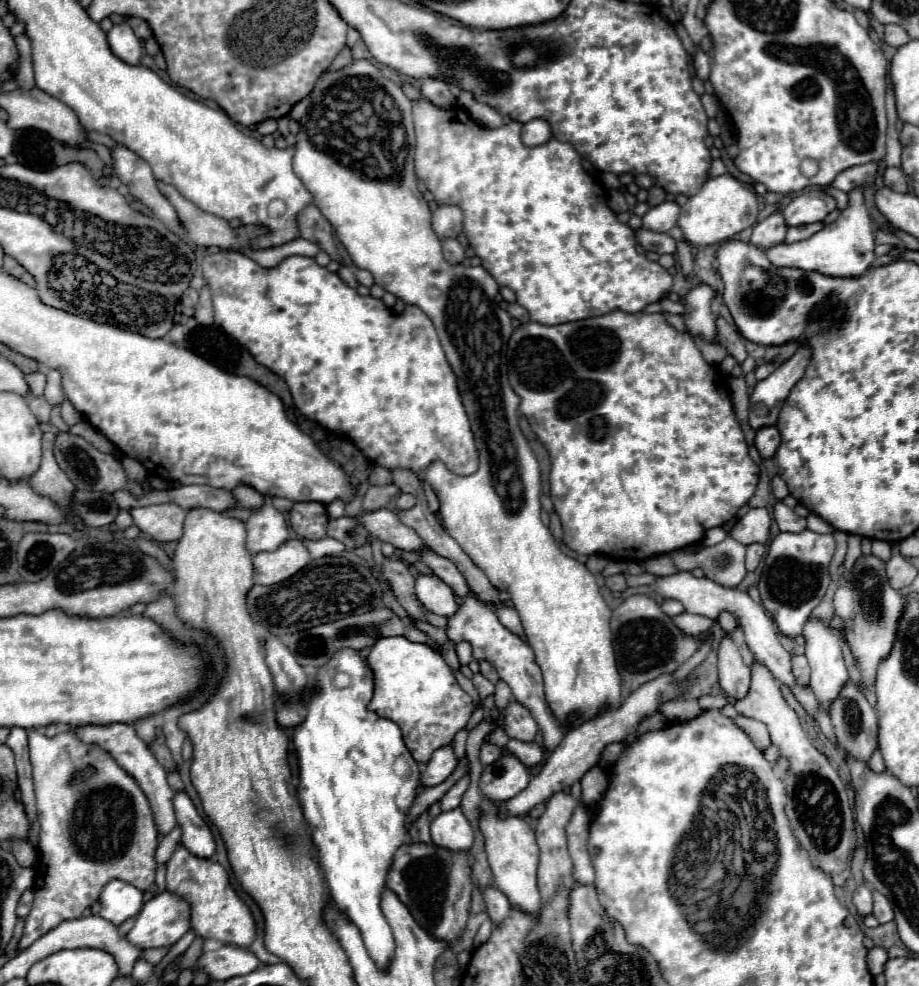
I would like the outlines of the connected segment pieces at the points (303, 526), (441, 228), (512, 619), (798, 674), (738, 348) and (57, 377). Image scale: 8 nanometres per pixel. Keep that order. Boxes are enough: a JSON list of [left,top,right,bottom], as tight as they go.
[[290,503,328,539],[432,205,462,239],[496,605,522,635],[792,655,810,685],[718,317,748,363],[44,369,64,405]]

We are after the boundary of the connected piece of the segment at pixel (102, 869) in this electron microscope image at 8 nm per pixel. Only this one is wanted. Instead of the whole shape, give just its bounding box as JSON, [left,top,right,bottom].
[18,729,158,949]

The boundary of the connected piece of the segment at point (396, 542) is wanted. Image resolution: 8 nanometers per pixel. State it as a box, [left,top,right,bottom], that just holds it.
[354,509,424,551]

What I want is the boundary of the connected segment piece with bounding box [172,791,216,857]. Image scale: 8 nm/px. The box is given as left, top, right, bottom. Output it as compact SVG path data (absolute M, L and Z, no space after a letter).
M176 791L172 803L176 823L182 829L182 845L196 857L210 857L216 851L216 843L190 797L184 791Z

